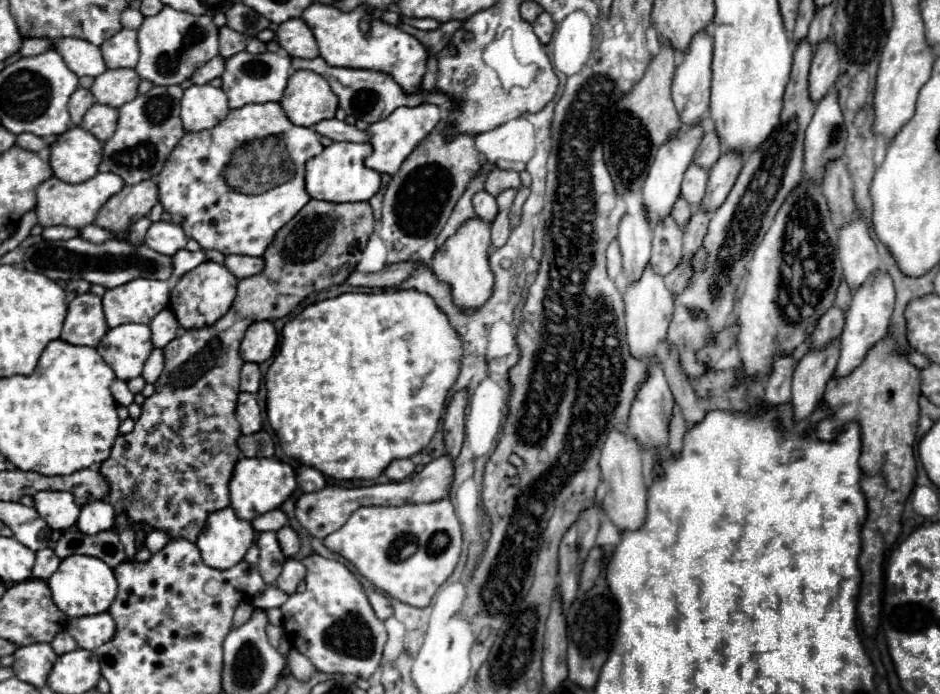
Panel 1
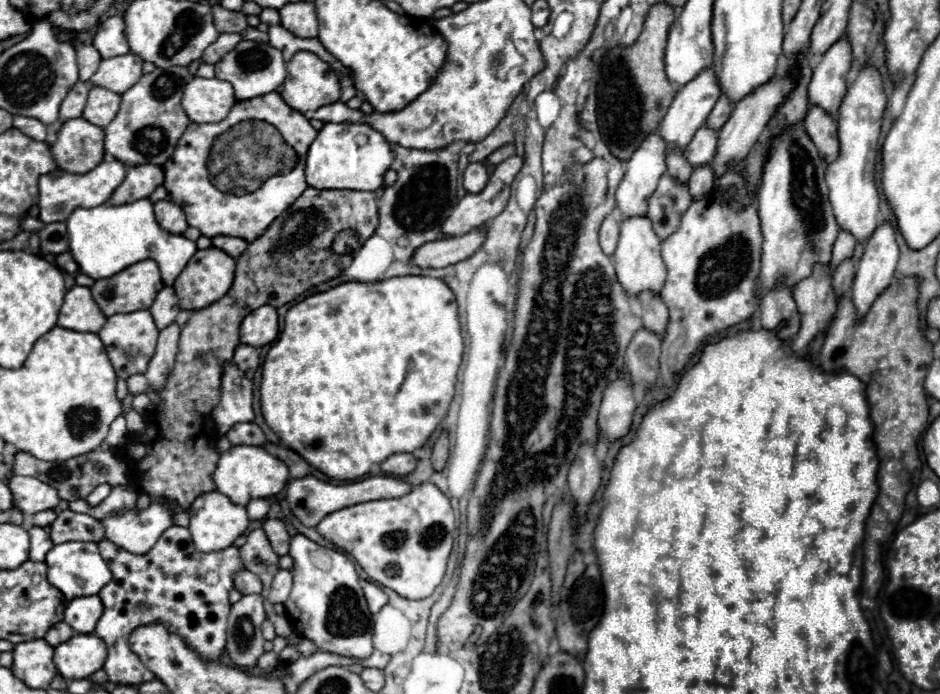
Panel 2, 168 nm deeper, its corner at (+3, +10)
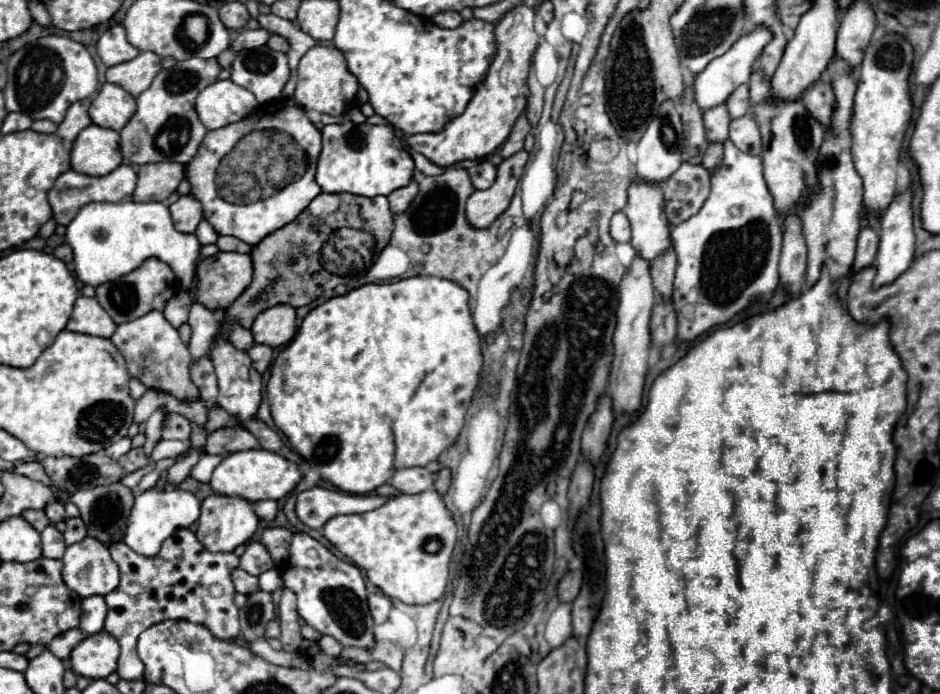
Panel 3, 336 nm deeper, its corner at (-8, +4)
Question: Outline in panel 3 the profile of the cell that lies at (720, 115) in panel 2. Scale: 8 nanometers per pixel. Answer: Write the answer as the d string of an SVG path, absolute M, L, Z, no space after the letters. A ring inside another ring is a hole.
M741 84L733 90L733 94L727 98L727 108L729 108L731 118L741 118L743 114L747 114L751 110L749 84Z

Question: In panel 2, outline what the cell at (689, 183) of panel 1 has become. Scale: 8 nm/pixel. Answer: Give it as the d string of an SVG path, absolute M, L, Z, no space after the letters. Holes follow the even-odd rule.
M706 124L696 132L692 142L684 150L684 156L692 168L700 168L700 166L710 164L714 150L716 150L716 138L718 138L718 134L712 132Z

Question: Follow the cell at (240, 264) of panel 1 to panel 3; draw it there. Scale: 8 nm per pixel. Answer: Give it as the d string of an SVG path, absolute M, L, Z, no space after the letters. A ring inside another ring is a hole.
M219 236L219 240L215 244L223 252L251 252L251 246L247 246L245 242L241 242L239 238L233 238L233 236Z

